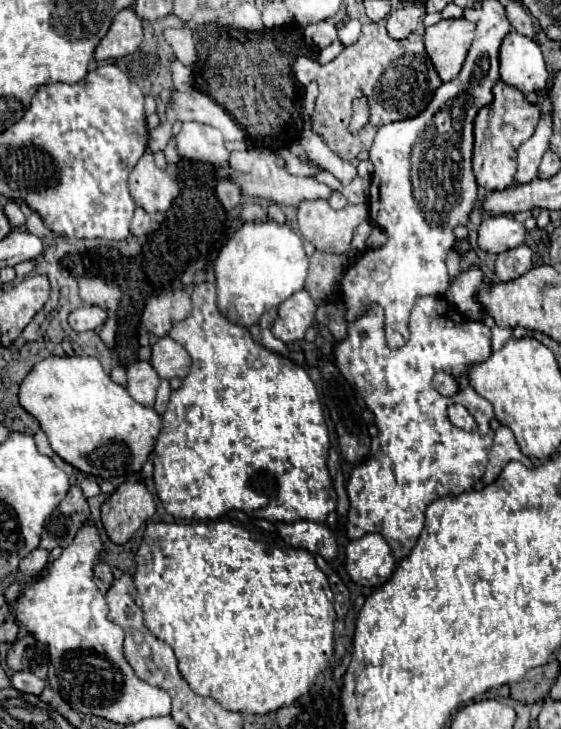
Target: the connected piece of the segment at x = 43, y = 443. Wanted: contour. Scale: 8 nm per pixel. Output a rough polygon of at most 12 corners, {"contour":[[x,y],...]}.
{"contour":[[44,431],[34,435],[38,451],[52,457],[54,451],[50,447]]}

